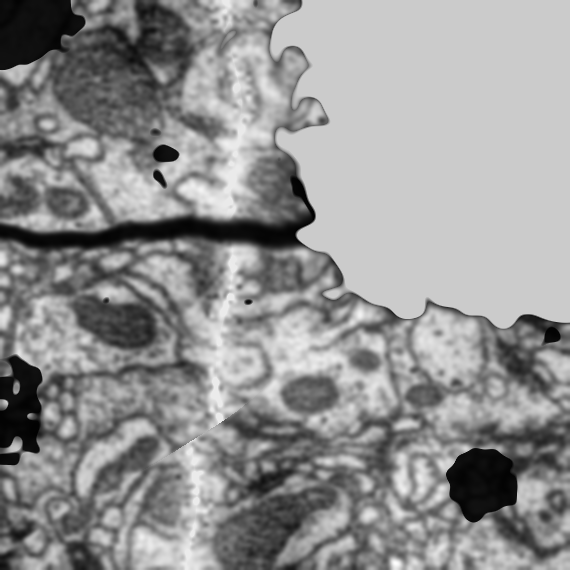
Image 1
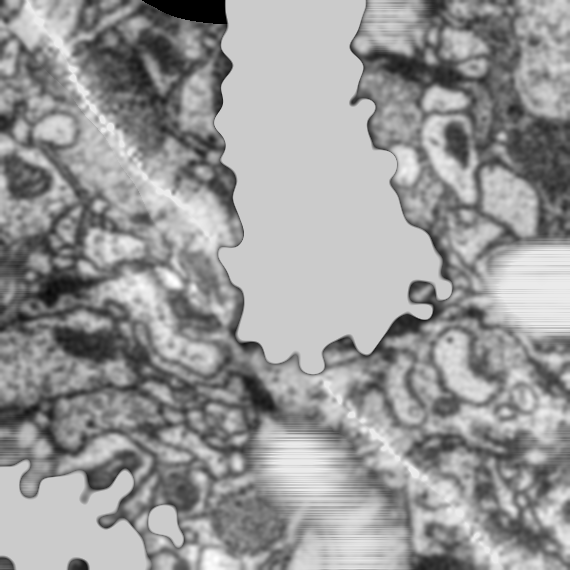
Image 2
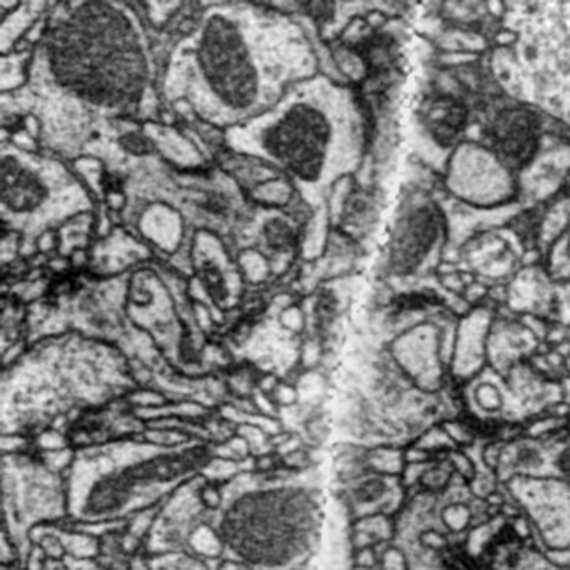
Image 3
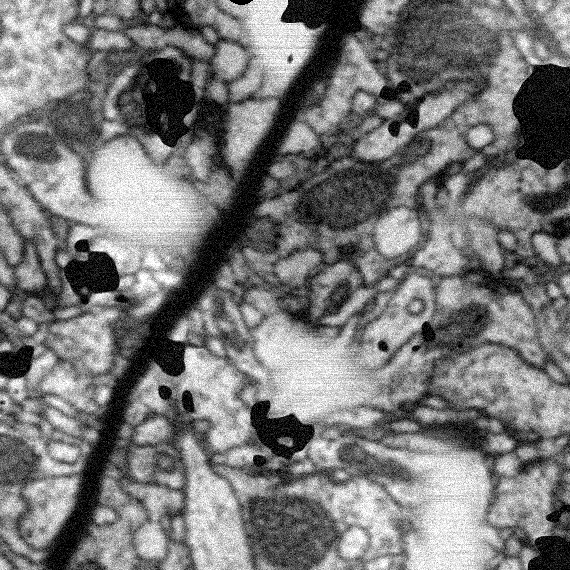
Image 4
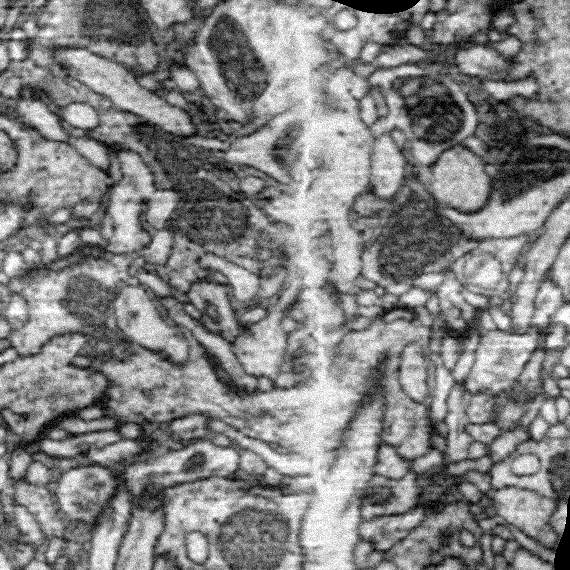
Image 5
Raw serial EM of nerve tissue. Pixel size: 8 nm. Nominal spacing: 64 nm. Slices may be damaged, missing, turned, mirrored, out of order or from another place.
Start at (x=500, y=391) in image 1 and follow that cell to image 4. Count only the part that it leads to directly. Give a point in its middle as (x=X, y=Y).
(x=85, y=342)

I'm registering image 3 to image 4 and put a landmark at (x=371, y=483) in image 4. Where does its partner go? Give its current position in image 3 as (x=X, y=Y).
(x=187, y=477)

